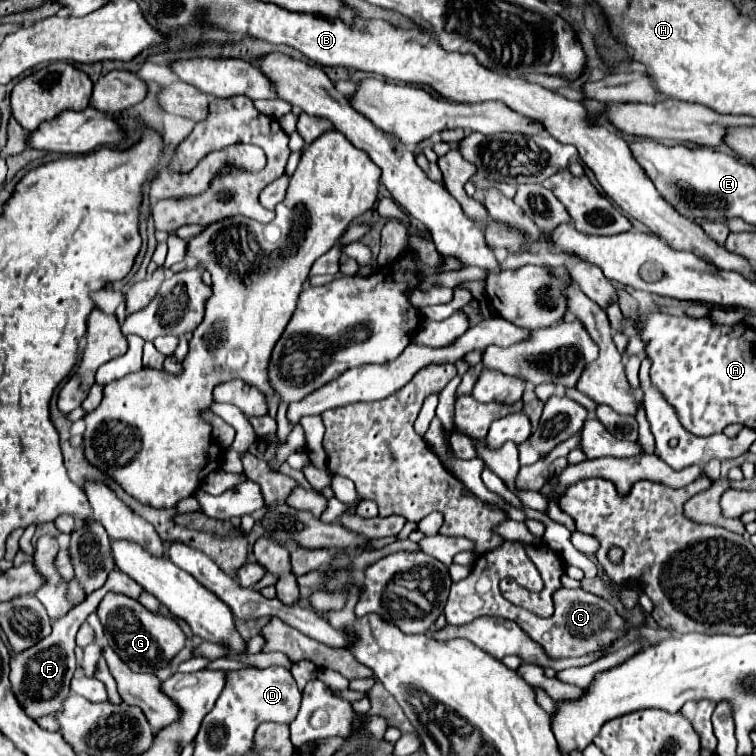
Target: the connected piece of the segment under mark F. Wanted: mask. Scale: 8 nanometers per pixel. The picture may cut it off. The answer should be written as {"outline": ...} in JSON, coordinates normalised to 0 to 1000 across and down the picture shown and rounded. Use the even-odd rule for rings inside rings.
{"outline":[[[151,753],[143,761],[143,769],[138,771],[135,779],[124,782],[122,787],[116,787],[108,798],[103,798],[101,803],[95,803],[85,816],[79,816],[77,821],[69,824],[69,837],[58,845],[53,845],[53,851],[32,858],[29,864],[21,864],[13,874],[13,903],[16,903],[16,914],[24,925],[24,930],[29,933],[32,943],[42,951],[56,948],[56,946],[69,946],[74,940],[79,940],[82,927],[90,922],[93,917],[93,898],[101,888],[101,869],[98,869],[98,843],[103,829],[114,821],[114,816],[119,811],[127,808],[132,792],[143,784],[143,782],[159,782],[169,790],[183,792],[190,779],[175,769],[169,761],[164,761],[159,753]]]}

